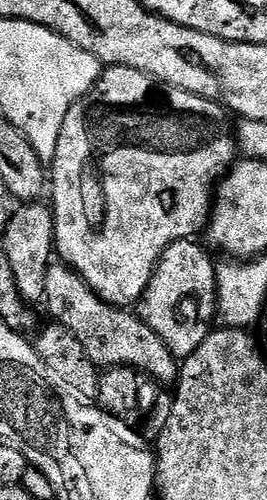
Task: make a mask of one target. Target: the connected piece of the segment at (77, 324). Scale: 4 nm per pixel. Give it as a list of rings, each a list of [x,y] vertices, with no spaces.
[[[52,262],[45,277],[42,302],[47,303],[50,318],[65,325],[65,329],[69,329],[69,333],[75,334],[77,341],[81,341],[85,353],[89,353],[89,361],[93,361],[96,367],[134,367],[144,376],[178,380],[181,363],[175,358],[169,345],[165,345],[165,341],[161,341],[161,337],[157,337],[157,333],[153,333],[153,329],[149,329],[149,325],[145,325],[145,321],[134,310],[112,307],[110,303],[97,297],[97,293],[89,289],[87,282],[66,263]]]

